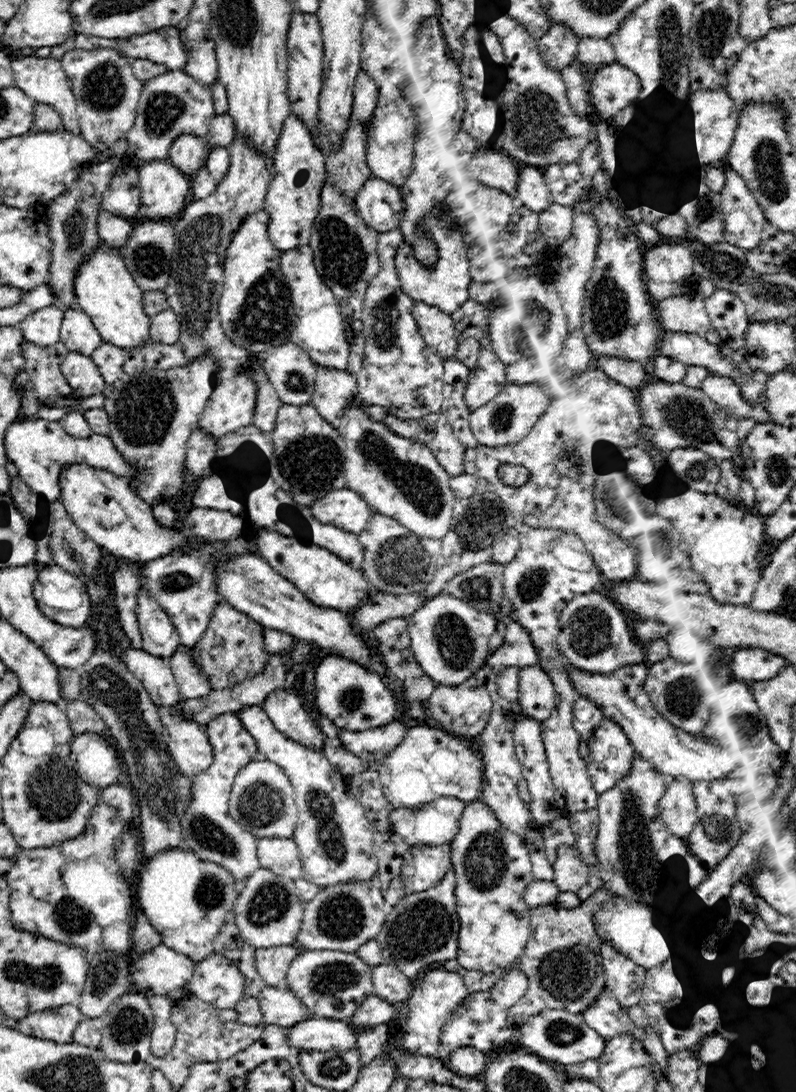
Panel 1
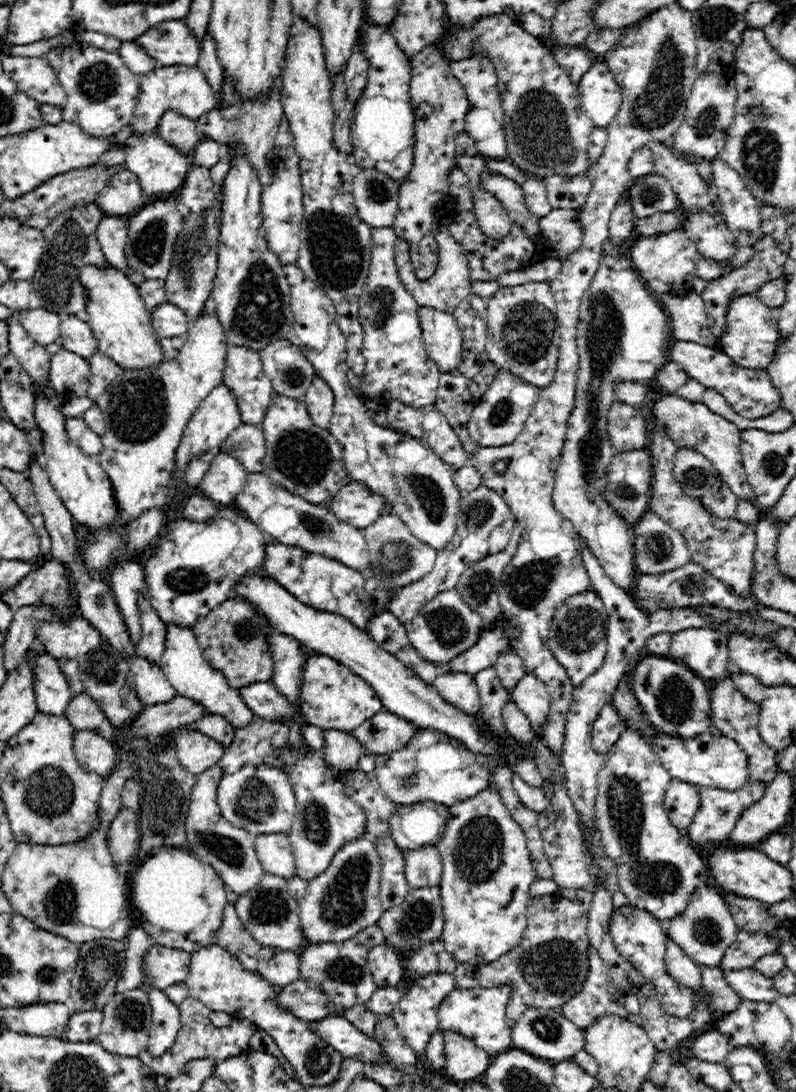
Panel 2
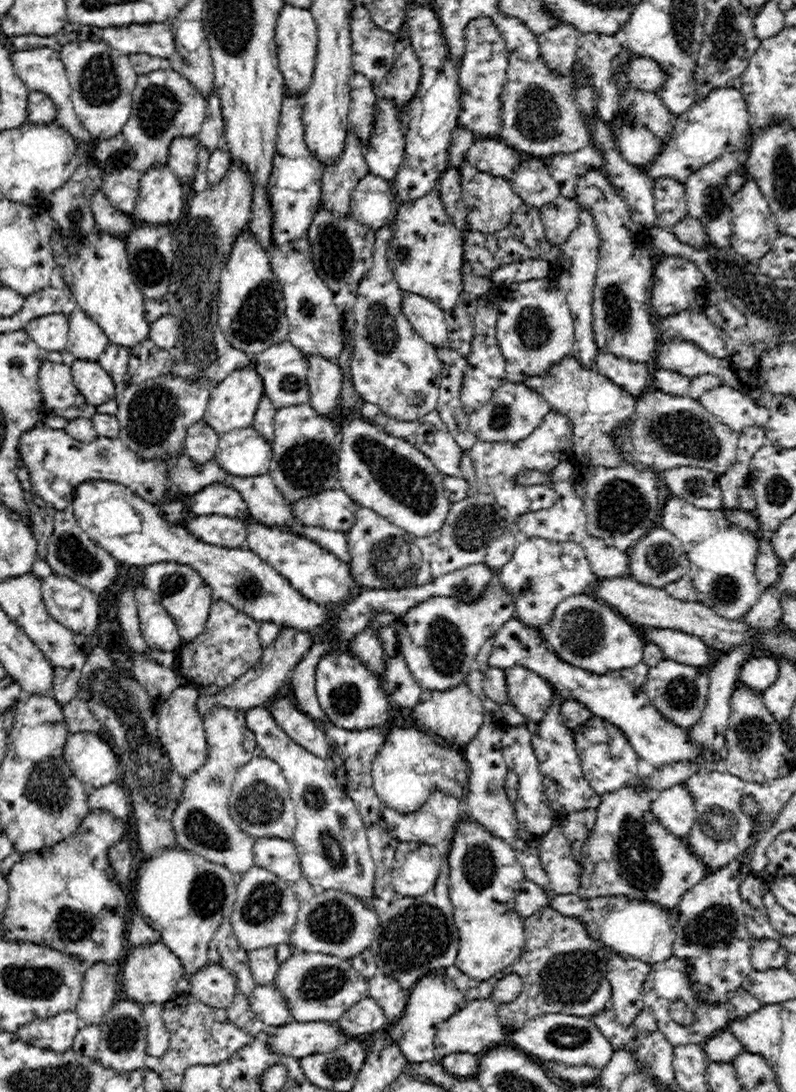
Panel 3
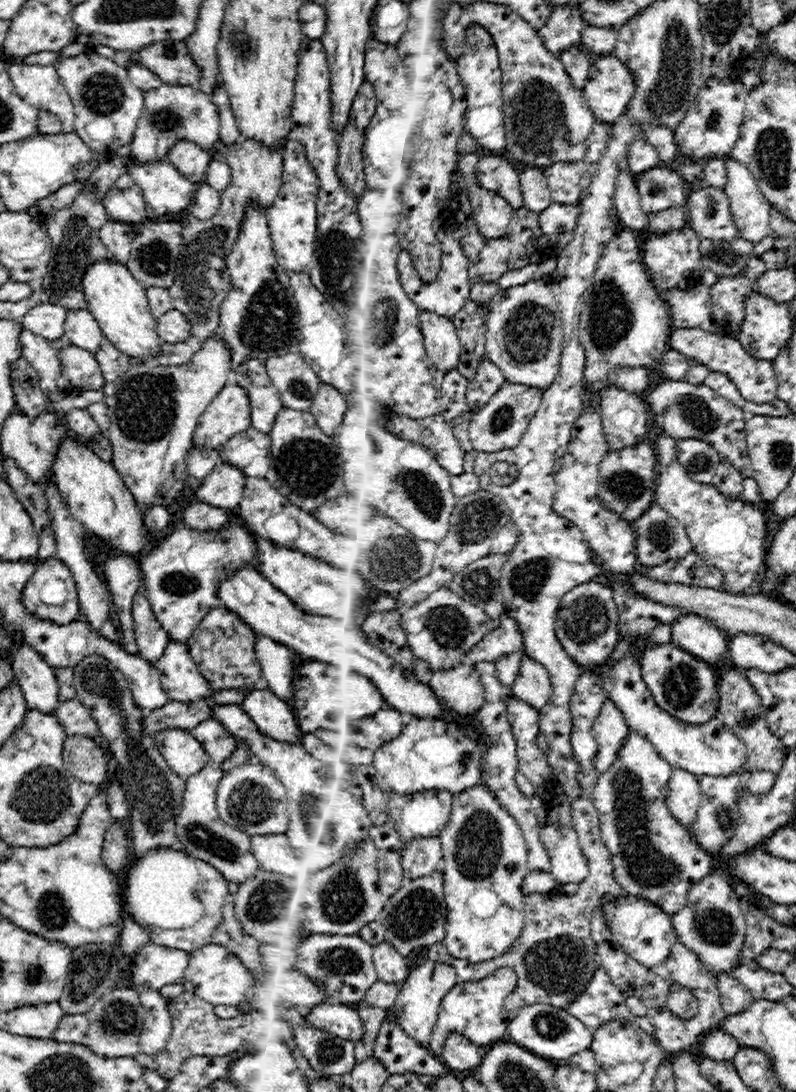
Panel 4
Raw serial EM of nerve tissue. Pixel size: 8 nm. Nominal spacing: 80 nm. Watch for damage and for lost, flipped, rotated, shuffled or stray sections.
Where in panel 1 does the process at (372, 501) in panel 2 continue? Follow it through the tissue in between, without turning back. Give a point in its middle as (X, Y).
(345, 509)

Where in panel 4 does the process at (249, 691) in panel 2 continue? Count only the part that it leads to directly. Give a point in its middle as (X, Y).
(275, 718)

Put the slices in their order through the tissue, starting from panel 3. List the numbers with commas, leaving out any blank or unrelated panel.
3, 1, 4, 2

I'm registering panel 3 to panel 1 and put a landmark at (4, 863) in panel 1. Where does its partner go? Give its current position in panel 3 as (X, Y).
(0, 865)

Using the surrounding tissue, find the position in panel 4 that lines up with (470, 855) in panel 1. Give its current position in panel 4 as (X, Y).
(464, 843)

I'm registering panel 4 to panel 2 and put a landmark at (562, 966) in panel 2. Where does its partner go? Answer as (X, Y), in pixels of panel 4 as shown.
(559, 963)

